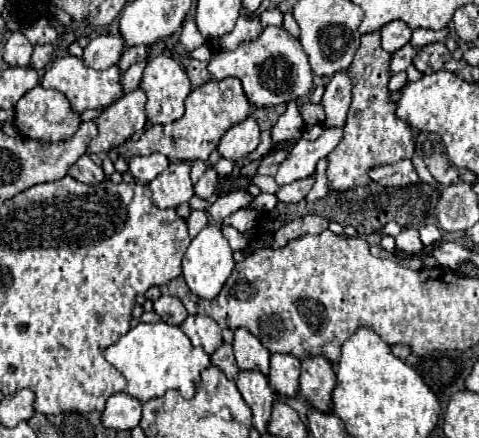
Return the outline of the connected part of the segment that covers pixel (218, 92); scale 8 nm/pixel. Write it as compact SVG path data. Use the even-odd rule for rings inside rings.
M226 78L220 82L206 82L190 92L186 98L186 114L168 125L150 126L140 140L126 142L128 156L148 156L152 152L162 152L170 162L174 160L208 160L210 152L216 150L220 138L228 128L242 122L250 114L250 102L242 92L238 78Z

